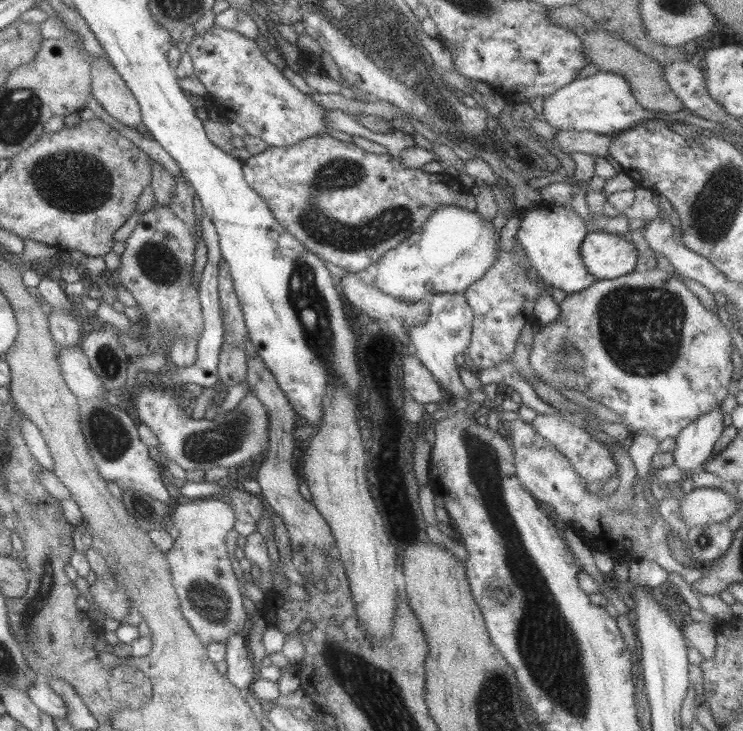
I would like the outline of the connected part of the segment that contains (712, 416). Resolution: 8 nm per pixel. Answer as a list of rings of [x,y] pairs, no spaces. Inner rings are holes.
[[[716,407],[714,410],[708,411],[704,416],[697,418],[688,426],[685,426],[678,436],[676,436],[676,448],[672,452],[674,456],[674,466],[678,466],[685,473],[696,468],[700,468],[707,459],[712,456],[712,451],[724,428],[723,418],[725,413]]]

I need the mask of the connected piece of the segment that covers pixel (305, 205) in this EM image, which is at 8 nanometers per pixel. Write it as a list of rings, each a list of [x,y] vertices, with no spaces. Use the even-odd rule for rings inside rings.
[[[320,134],[300,139],[290,146],[269,145],[266,150],[252,155],[242,161],[243,173],[247,183],[268,203],[276,220],[290,233],[293,234],[308,250],[315,252],[321,259],[332,262],[348,273],[357,273],[366,270],[370,264],[375,264],[382,258],[385,252],[398,246],[405,238],[408,238],[415,230],[418,230],[430,218],[437,208],[444,205],[459,206],[466,210],[477,210],[476,197],[471,193],[468,182],[456,173],[445,171],[442,173],[428,173],[421,169],[405,167],[400,161],[387,154],[376,154],[362,149],[352,140],[338,134]]]

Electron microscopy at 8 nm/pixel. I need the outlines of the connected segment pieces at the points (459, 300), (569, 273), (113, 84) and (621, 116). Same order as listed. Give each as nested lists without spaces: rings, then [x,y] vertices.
[[[460,292],[435,294],[430,303],[428,321],[407,330],[411,353],[432,374],[432,377],[446,392],[448,398],[462,398],[468,401],[470,399],[469,391],[461,381],[459,371],[456,368],[455,357],[460,353],[467,352],[471,344],[473,330],[472,308],[468,304],[468,299]]]
[[[544,202],[523,211],[515,238],[523,246],[530,264],[546,286],[555,293],[563,290],[572,294],[587,289],[596,280],[586,270],[580,256],[582,241],[588,233],[585,220],[574,209]]]
[[[95,56],[91,68],[91,94],[114,120],[136,129],[143,122],[141,108],[108,58]]]
[[[597,72],[595,75],[584,79],[574,79],[570,84],[555,90],[549,97],[544,100],[544,110],[539,117],[540,120],[546,121],[548,124],[563,130],[589,130],[598,134],[617,134],[621,131],[631,129],[646,118],[652,118],[648,114],[648,110],[644,110],[643,106],[636,100],[632,94],[628,81],[619,74],[612,72]]]

